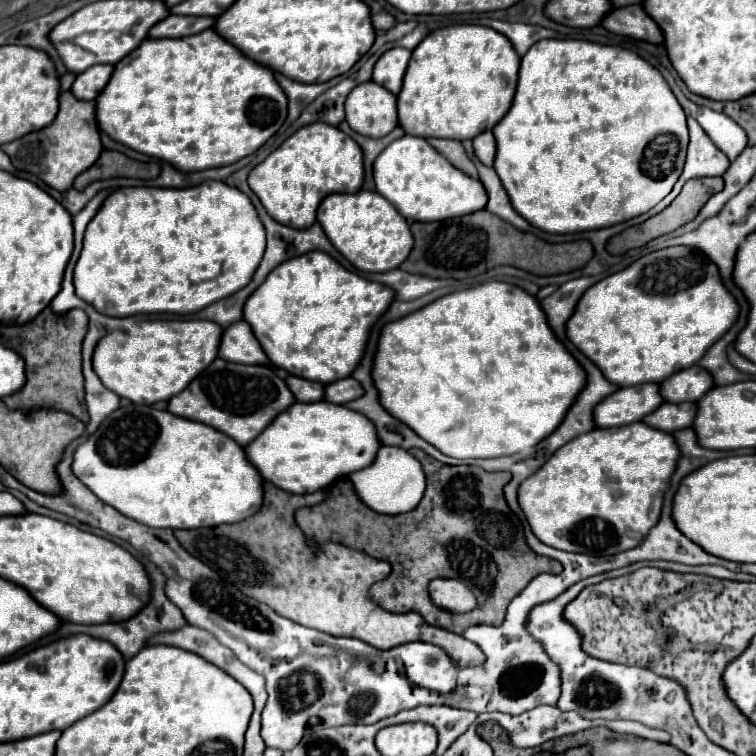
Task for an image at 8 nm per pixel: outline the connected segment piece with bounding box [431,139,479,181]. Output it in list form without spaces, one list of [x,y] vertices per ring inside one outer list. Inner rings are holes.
[[[431,139],[431,147],[435,147],[441,155],[445,155],[455,167],[463,169],[467,175],[471,175],[473,179],[479,181],[479,175],[477,175],[477,167],[475,163],[467,157],[463,145],[455,139]]]

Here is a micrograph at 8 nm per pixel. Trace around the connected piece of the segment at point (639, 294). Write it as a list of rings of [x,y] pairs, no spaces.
[[[667,247],[649,253],[627,269],[595,283],[595,287],[579,299],[575,315],[567,321],[567,339],[603,371],[607,381],[617,383],[617,387],[661,383],[675,371],[695,365],[711,343],[737,321],[737,315],[739,305],[723,287],[713,261],[691,247]]]

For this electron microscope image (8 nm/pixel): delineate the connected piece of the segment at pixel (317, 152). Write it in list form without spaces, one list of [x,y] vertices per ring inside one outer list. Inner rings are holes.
[[[311,123],[307,127],[301,127],[249,173],[249,187],[261,199],[267,213],[275,221],[287,223],[289,227],[309,227],[311,223],[317,221],[315,215],[323,197],[331,193],[357,193],[361,185],[363,185],[363,153],[359,145],[341,129],[327,123]]]

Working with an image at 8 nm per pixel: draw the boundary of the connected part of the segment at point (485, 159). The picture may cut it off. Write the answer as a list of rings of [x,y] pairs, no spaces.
[[[485,131],[485,133],[477,135],[473,139],[473,147],[475,147],[475,153],[481,159],[481,163],[487,167],[493,167],[493,159],[495,159],[495,137],[493,137],[493,133]]]

